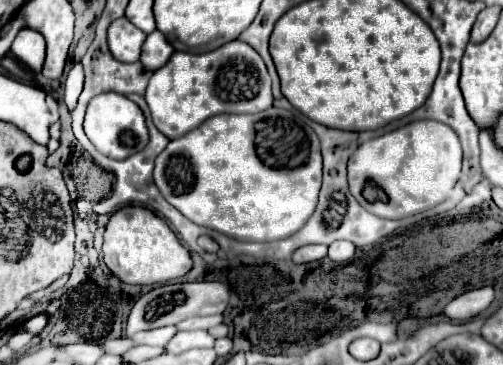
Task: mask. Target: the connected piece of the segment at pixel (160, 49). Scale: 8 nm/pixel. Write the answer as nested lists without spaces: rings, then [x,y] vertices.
[[[154,30],[152,34],[148,34],[148,38],[146,38],[144,46],[142,46],[140,62],[144,64],[146,70],[154,72],[154,70],[162,68],[168,62],[168,58],[172,56],[172,52],[174,52],[174,48],[164,38],[164,34],[158,32],[158,30]]]

